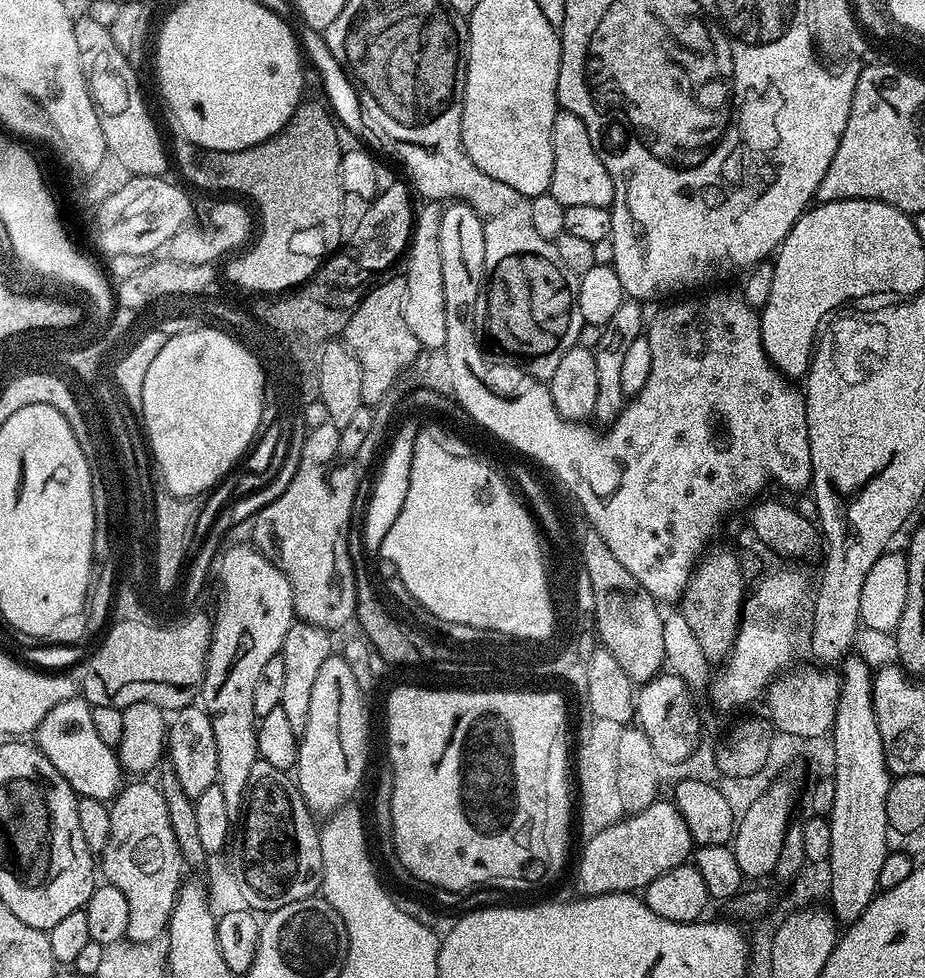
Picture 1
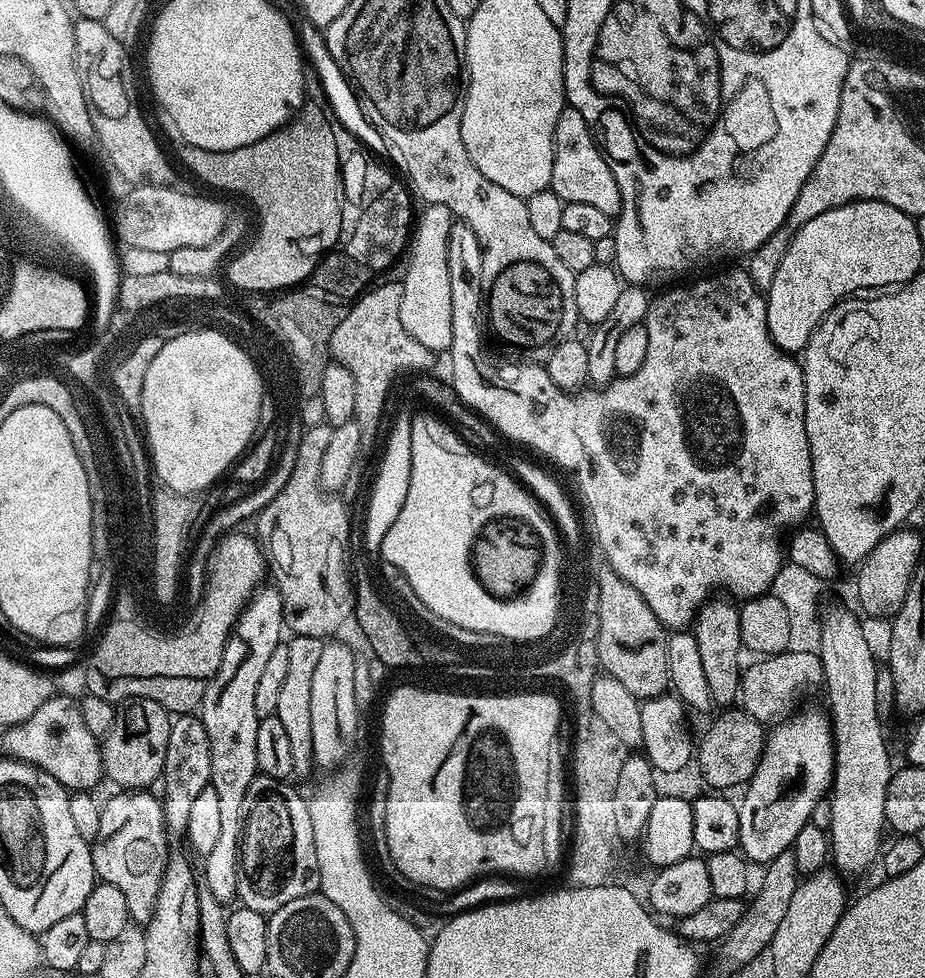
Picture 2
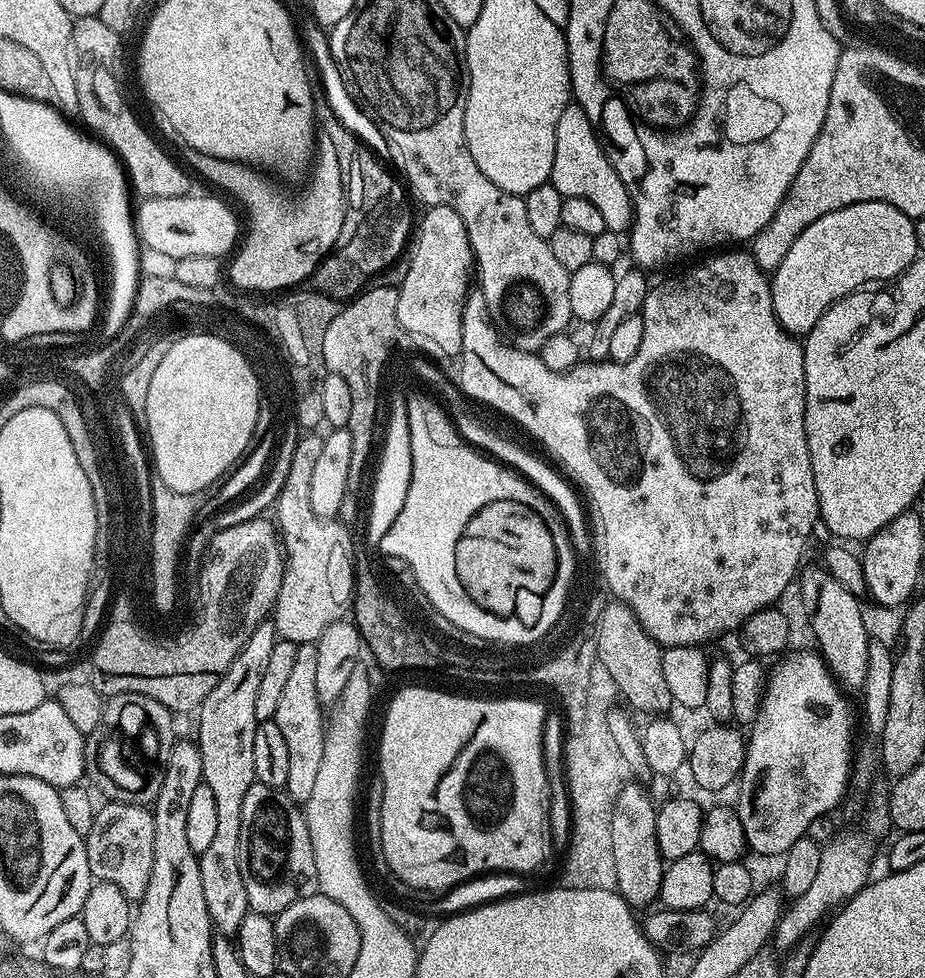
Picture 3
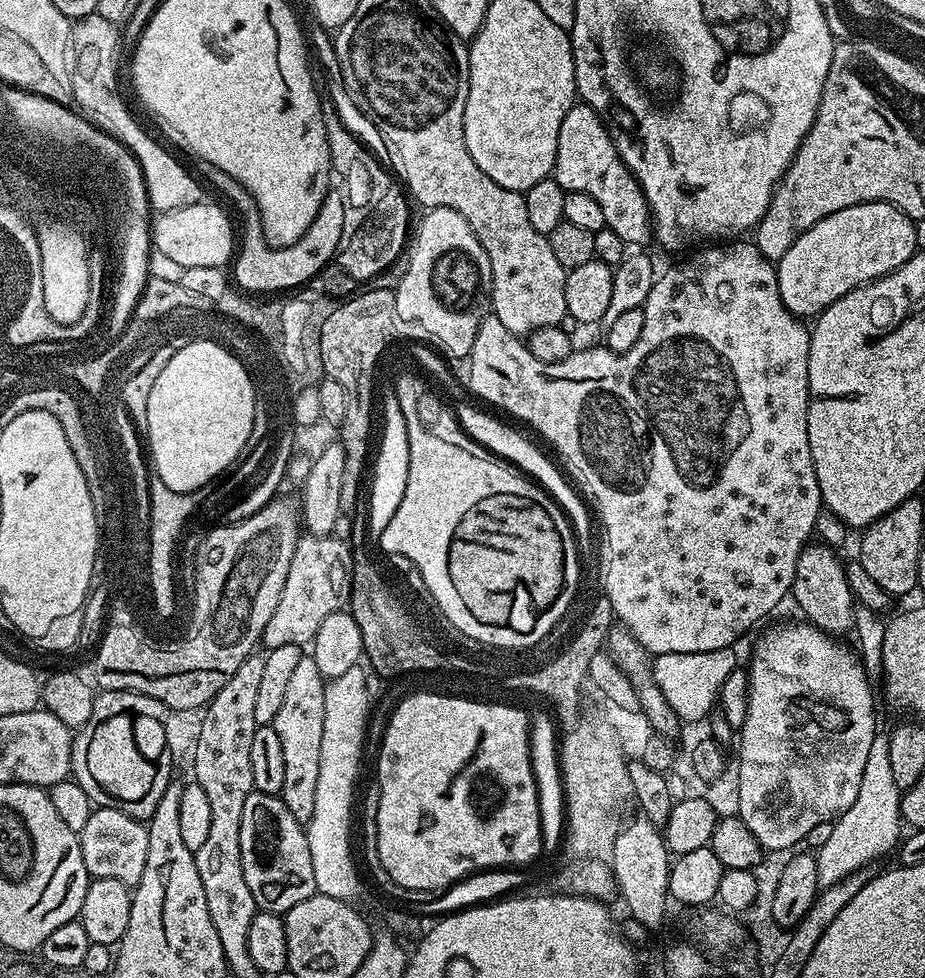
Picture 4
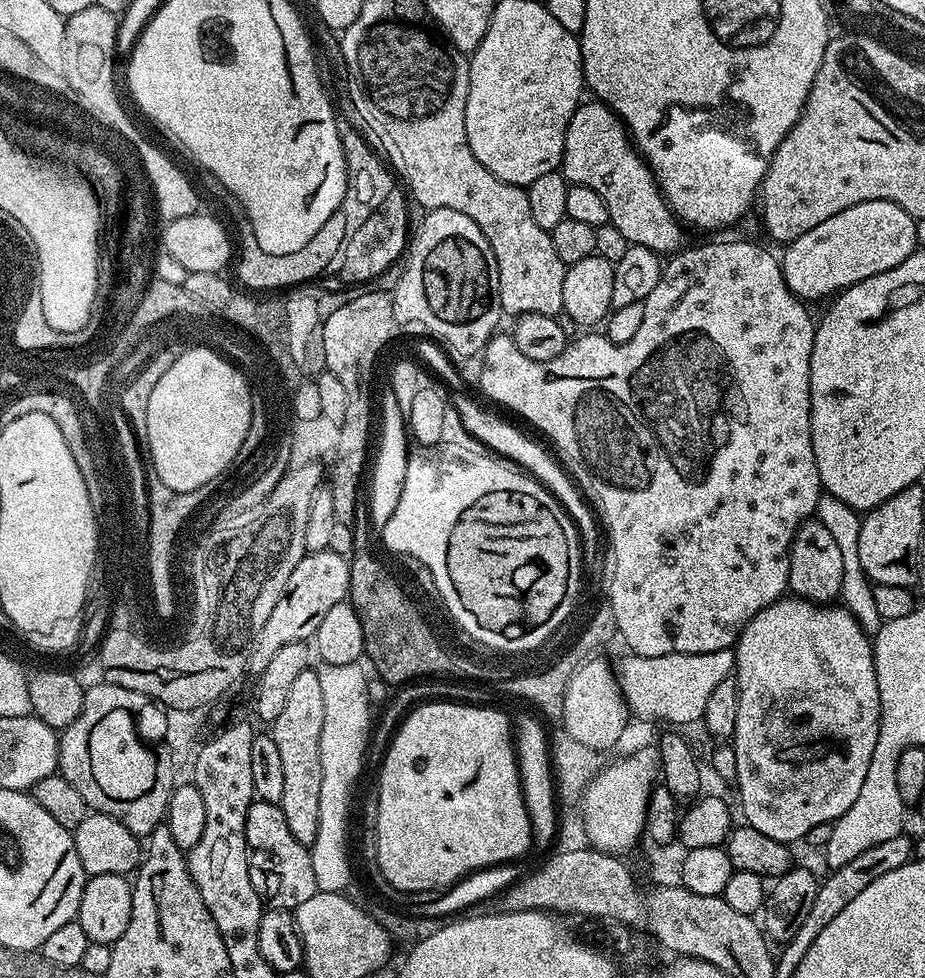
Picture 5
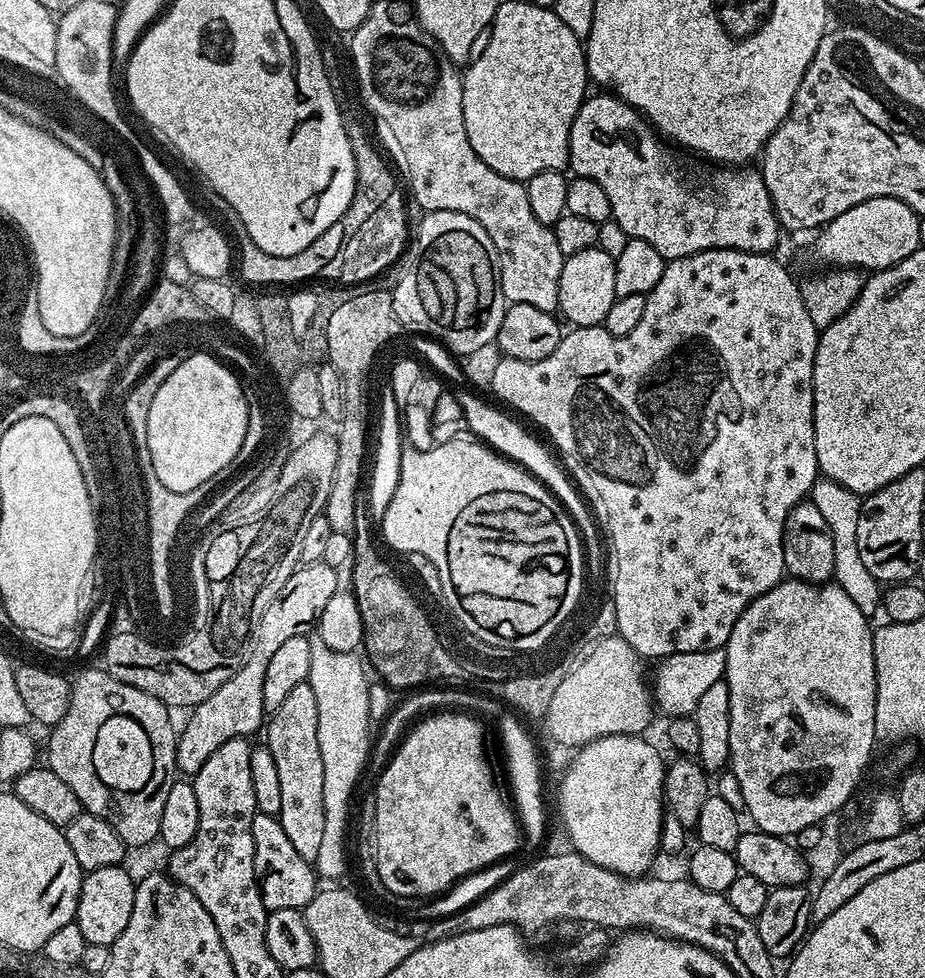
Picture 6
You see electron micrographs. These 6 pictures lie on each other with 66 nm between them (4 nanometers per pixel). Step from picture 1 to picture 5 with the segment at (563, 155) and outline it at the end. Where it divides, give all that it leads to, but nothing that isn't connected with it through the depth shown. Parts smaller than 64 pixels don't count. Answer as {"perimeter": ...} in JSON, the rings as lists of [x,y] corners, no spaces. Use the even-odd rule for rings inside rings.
{"perimeter":[[[581,103],[570,118],[570,126],[566,126],[564,177],[569,184],[590,186],[590,190],[602,197],[602,202],[606,202],[608,223],[618,226],[629,244],[646,246],[658,254],[675,253],[685,243],[685,229],[660,193],[652,169],[636,151],[623,120],[605,104],[591,103]]]}

